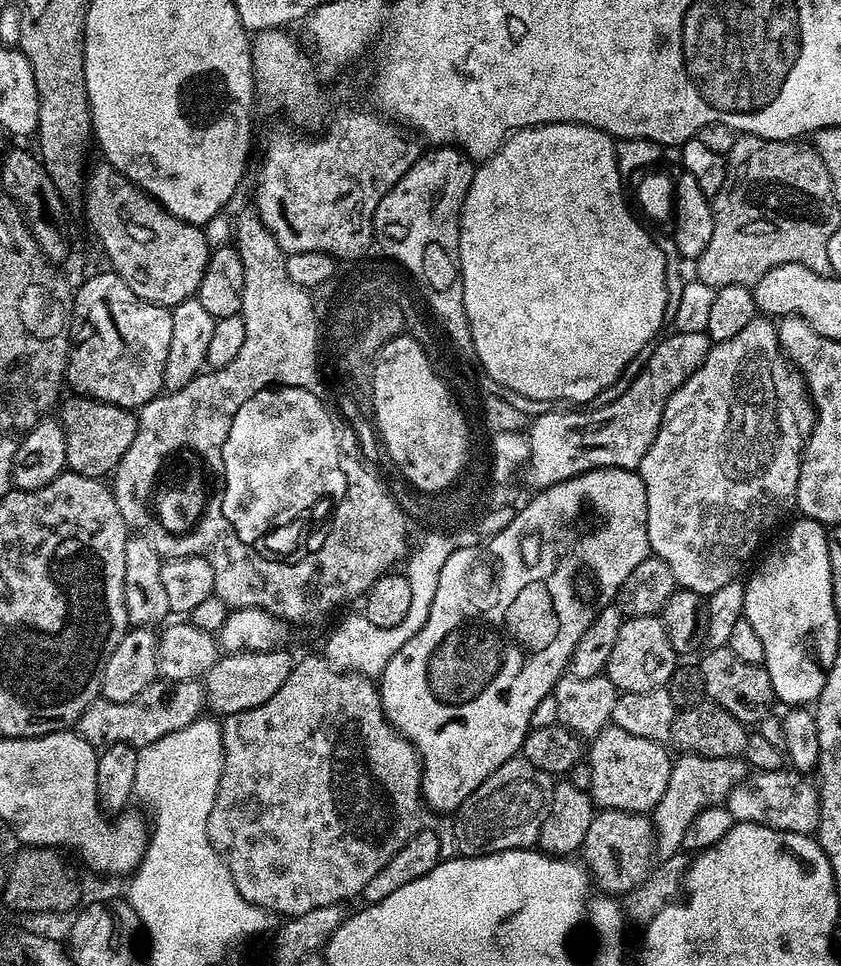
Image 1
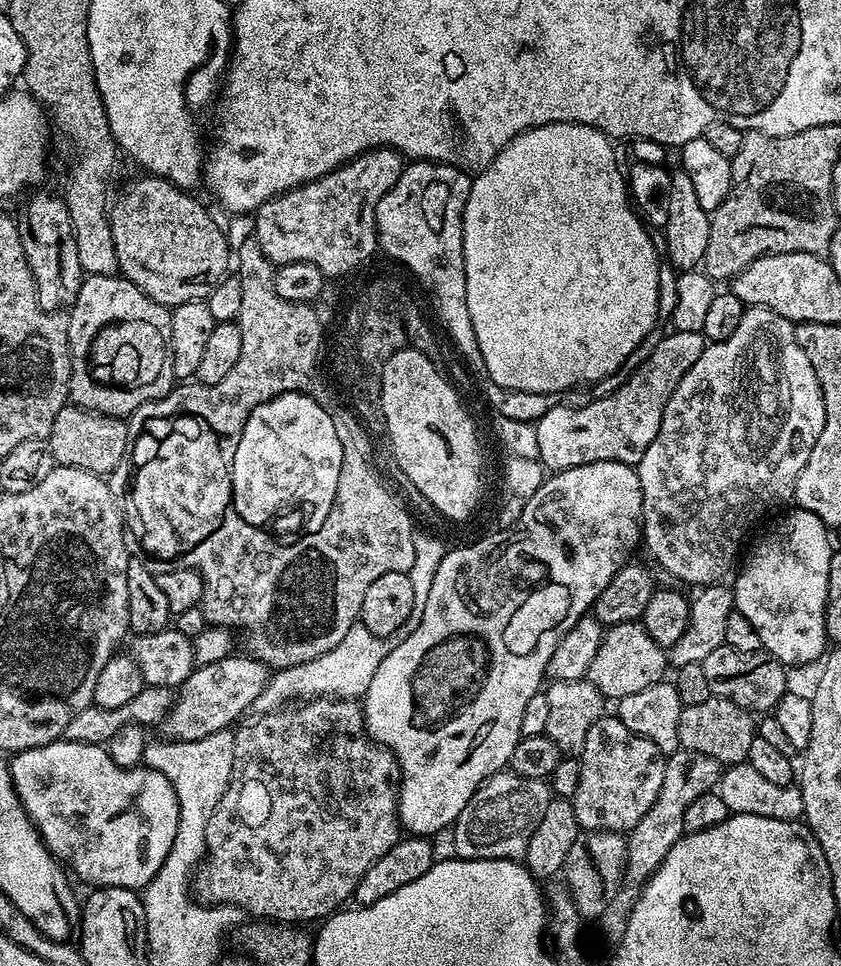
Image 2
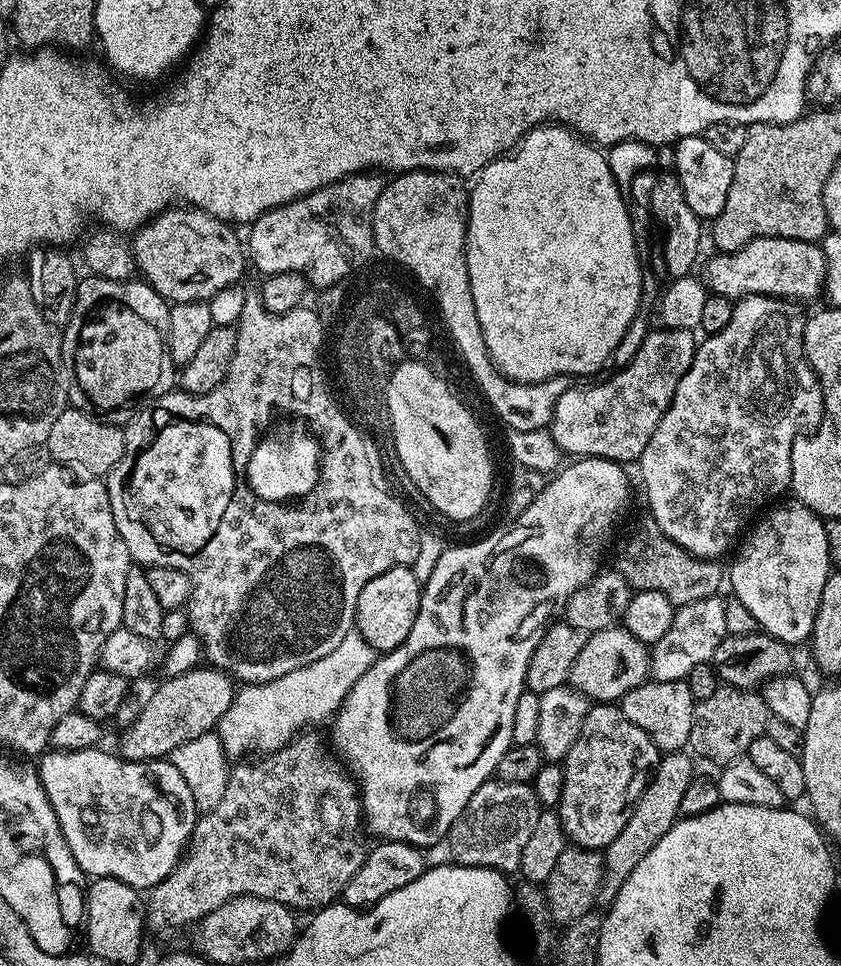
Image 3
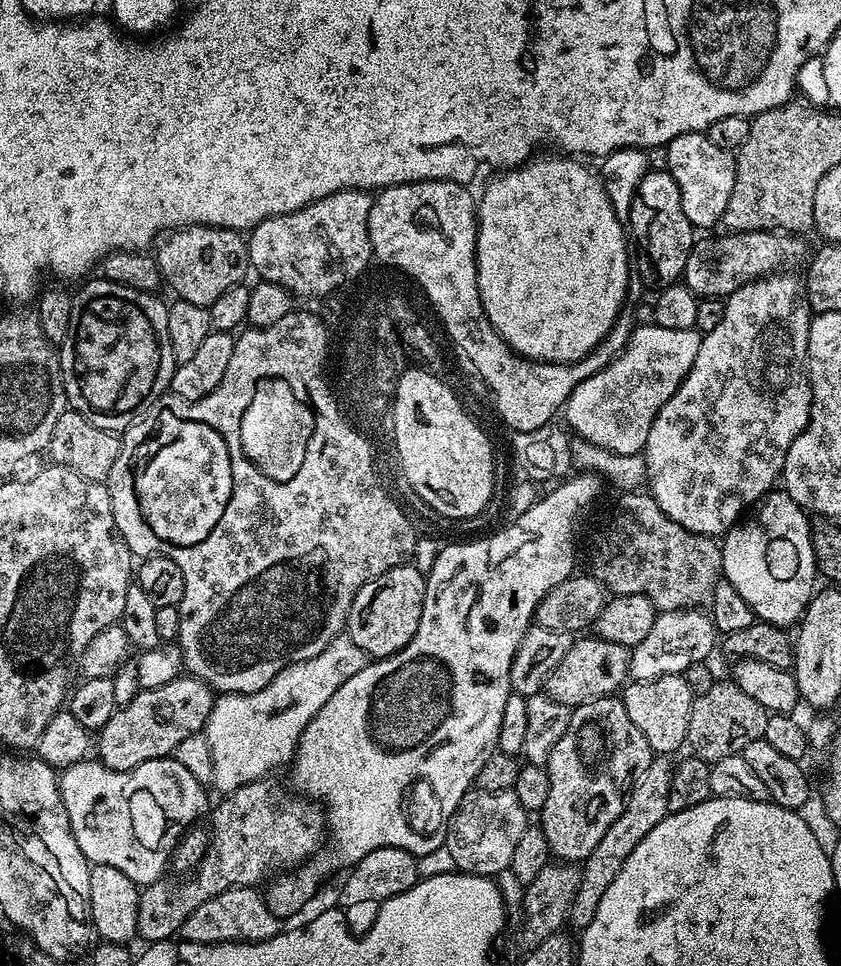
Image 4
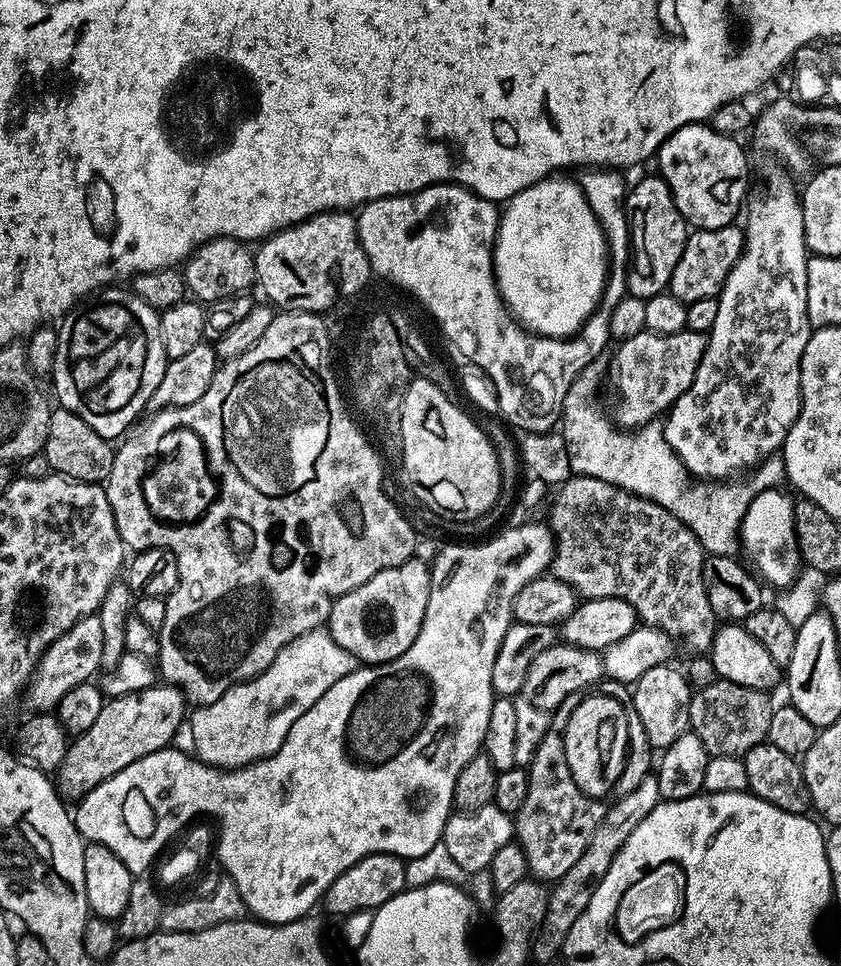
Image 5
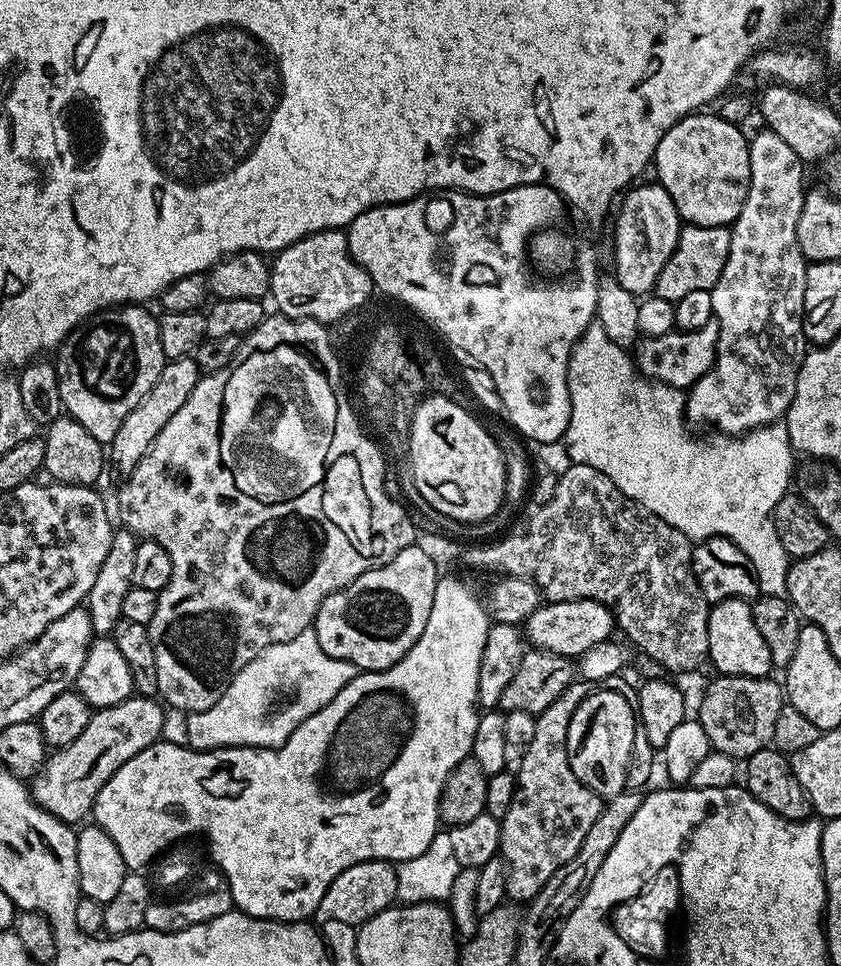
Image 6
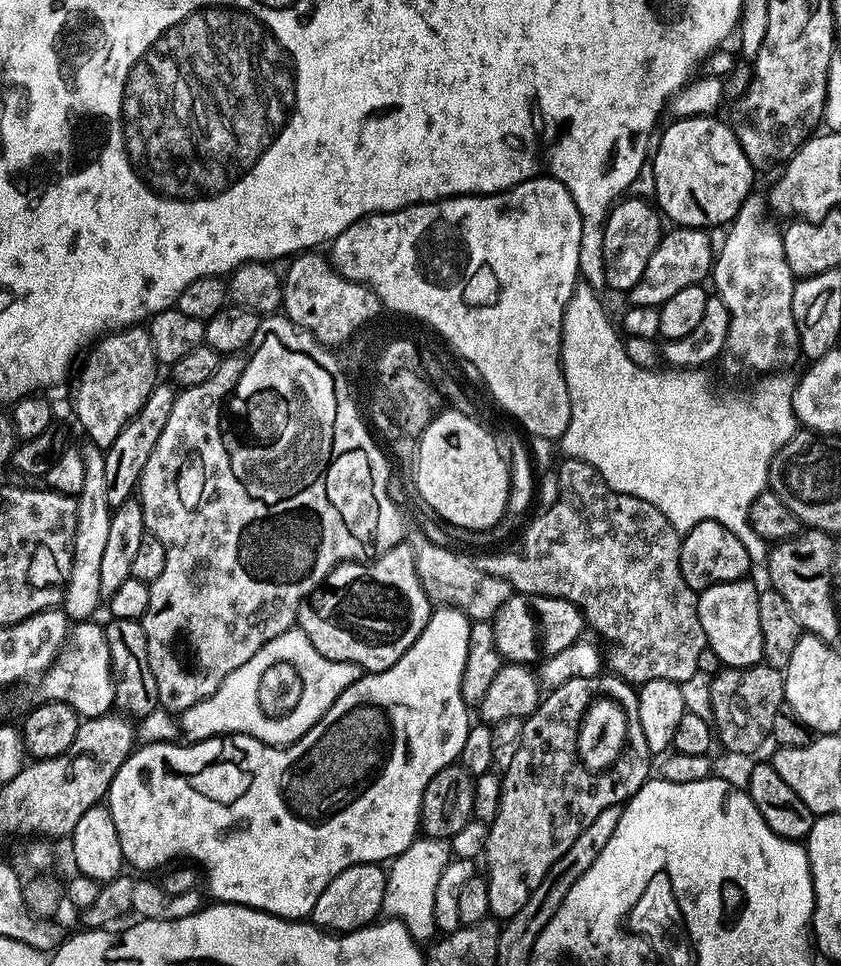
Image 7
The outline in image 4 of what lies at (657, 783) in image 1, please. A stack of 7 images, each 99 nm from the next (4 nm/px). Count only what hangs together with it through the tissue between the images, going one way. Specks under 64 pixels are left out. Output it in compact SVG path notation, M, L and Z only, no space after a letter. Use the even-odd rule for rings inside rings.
M605 698L599 702L581 704L578 712L579 715L581 712L584 716L593 716L604 723L602 728L608 747L606 756L608 754L612 761L608 764L609 772L600 772L595 776L587 768L577 733L572 730L562 734L554 750L550 750L546 765L550 774L550 794L546 794L546 802L538 814L538 827L542 834L546 834L549 853L560 862L582 862L594 850L594 846L602 842L602 834L606 834L606 830L614 826L618 814L622 814L628 795L646 774L654 755L642 730L630 722L630 714L626 714L623 699ZM610 747L612 749L609 750Z

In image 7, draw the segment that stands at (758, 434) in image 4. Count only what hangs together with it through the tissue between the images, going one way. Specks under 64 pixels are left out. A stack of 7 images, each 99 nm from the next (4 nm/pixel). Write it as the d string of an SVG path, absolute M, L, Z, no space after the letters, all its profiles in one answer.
M753 194L744 199L739 214L727 229L729 232L724 245L721 248L719 245L715 253L710 273L711 283L716 283L715 295L720 297L730 314L730 326L724 347L726 360L728 356L734 367L741 368L744 372L756 372L755 374L771 374L791 369L791 364L802 356L798 326L794 322L794 286L797 277L792 275L790 262L786 262L784 233L768 221L769 212L770 205L763 195Z

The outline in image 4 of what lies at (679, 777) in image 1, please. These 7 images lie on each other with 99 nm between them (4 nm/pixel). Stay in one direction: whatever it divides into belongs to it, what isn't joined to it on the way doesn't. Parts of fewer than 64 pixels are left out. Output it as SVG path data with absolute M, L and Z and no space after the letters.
M653 755L651 766L628 795L628 802L624 805L622 814L618 814L614 826L610 826L610 830L602 834L602 842L598 842L598 846L594 846L594 850L582 861L585 873L596 872L597 889L603 890L610 886L610 882L614 882L618 870L622 870L622 862L630 858L630 850L634 850L634 846L638 846L638 842L642 842L642 838L646 838L646 834L650 834L650 830L654 830L654 826L658 826L658 822L662 822L662 818L668 815L667 799L674 768L673 761L668 760L671 759L667 755Z

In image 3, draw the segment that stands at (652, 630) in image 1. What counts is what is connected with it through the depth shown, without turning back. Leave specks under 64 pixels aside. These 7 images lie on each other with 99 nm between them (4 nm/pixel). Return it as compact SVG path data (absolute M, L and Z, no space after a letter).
M613 626L591 633L581 653L574 658L568 684L590 702L618 702L630 690L642 686L650 676L649 645L638 642L623 626Z

